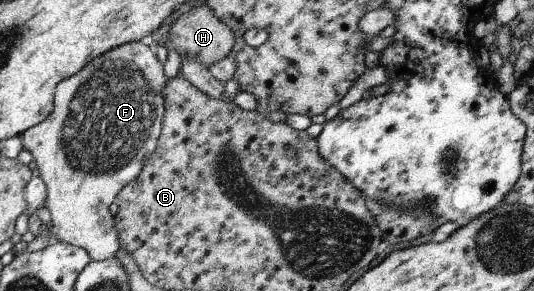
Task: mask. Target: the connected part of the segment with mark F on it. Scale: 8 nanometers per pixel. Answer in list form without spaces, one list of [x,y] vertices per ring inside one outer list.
[[[135,41],[107,50],[90,60],[79,72],[55,86],[51,114],[18,136],[22,149],[32,156],[33,170],[38,171],[38,177],[45,185],[44,206],[50,215],[54,240],[83,248],[91,261],[116,258],[119,245],[109,204],[121,187],[142,172],[143,162],[155,150],[161,130],[163,88],[167,77],[163,74],[163,63],[157,60],[153,49],[153,46]]]

